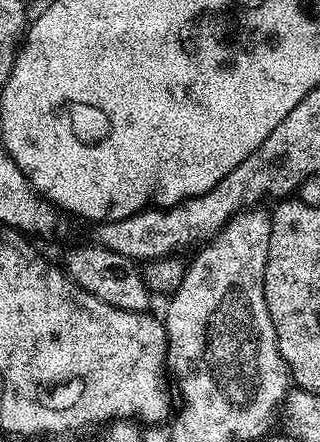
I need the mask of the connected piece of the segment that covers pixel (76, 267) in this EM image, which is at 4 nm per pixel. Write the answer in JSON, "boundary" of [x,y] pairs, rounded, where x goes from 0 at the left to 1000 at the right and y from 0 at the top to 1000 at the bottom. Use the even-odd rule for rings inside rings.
{"boundary":[[[294,550],[234,554],[200,577],[191,606],[216,633],[278,658],[278,667],[353,695],[419,708],[456,708],[475,697],[478,663],[459,652],[459,633],[447,627],[438,602],[406,581],[366,577],[366,568],[341,568]]]}

